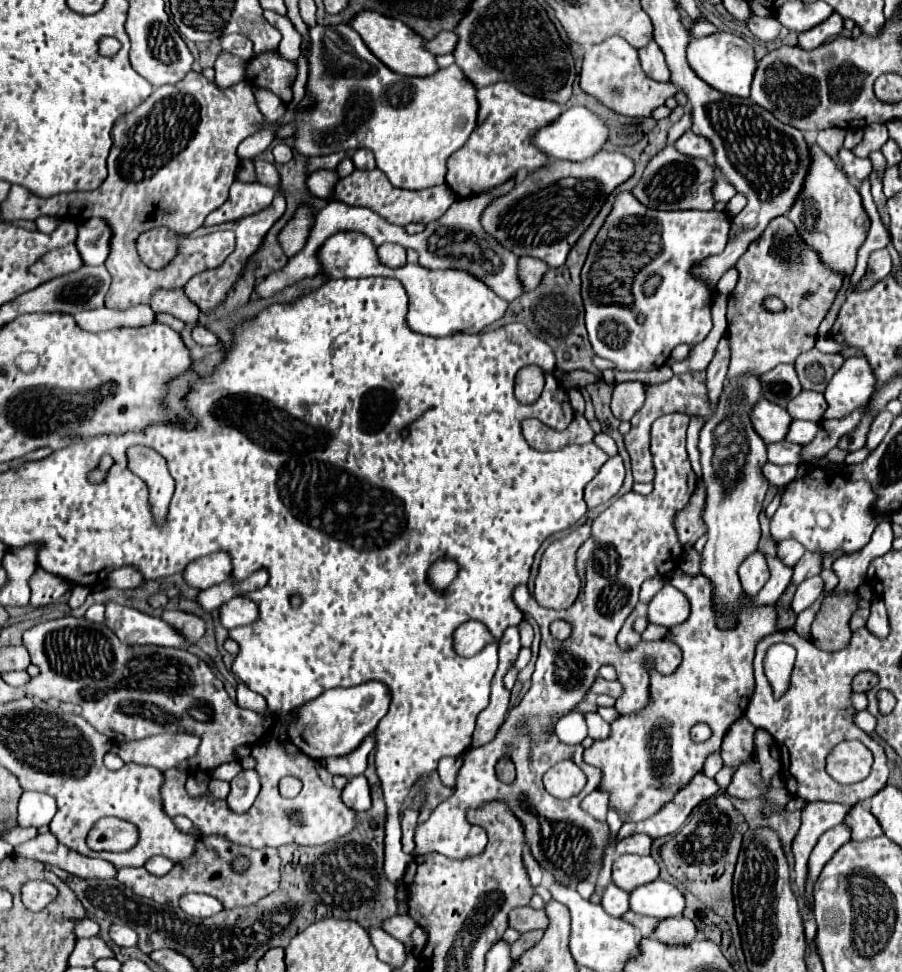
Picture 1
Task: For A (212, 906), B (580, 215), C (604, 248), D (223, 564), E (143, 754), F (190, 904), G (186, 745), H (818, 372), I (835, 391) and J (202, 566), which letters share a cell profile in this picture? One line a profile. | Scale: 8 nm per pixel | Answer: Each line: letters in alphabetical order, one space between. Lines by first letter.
A F
B
C
D J
E G
H
I

